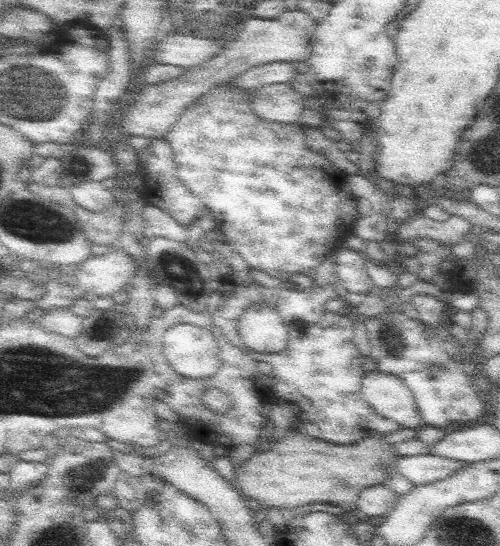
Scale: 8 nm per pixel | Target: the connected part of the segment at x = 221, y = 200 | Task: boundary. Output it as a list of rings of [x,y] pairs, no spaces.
[[[233,77],[229,83],[216,85],[216,88],[200,96],[194,103],[187,106],[179,120],[172,125],[172,129],[165,140],[172,146],[174,159],[177,163],[178,177],[200,199],[203,199],[203,202],[207,205],[207,210],[212,212],[216,219],[216,231],[219,232],[219,236],[249,263],[251,269],[261,270],[272,278],[282,280],[282,282],[296,274],[304,274],[312,278],[320,263],[331,252],[336,251],[342,241],[346,241],[350,232],[354,233],[355,223],[360,217],[357,210],[357,198],[352,190],[346,188],[348,177],[346,173],[336,167],[325,155],[312,151],[306,145],[306,134],[300,122],[283,124],[260,119],[251,108],[251,95],[254,91],[236,88],[236,85],[233,85],[234,82],[237,82],[236,77]]]

